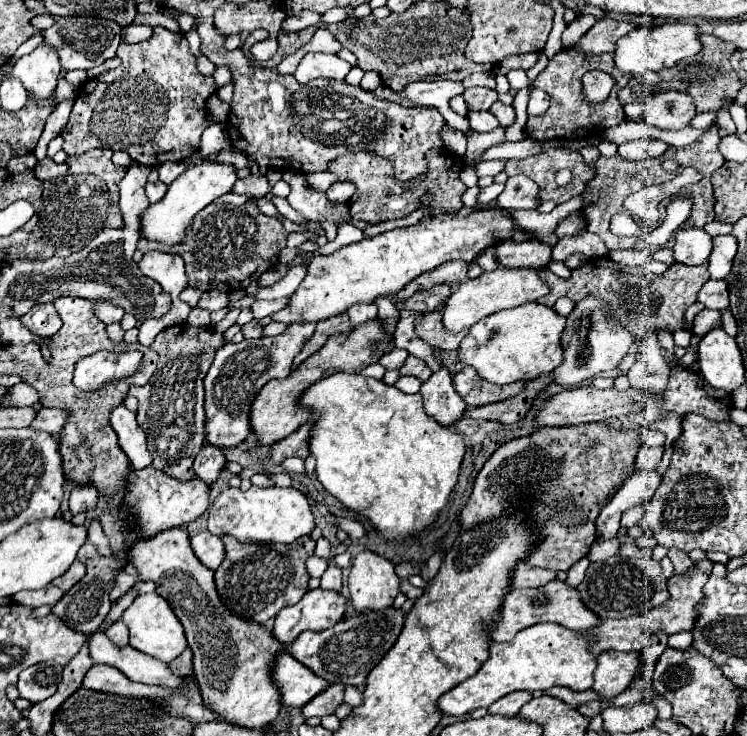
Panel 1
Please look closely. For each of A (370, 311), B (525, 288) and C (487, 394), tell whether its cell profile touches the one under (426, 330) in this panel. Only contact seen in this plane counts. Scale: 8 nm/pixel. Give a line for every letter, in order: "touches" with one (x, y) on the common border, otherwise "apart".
A: apart
B: touches (445, 326)
C: apart

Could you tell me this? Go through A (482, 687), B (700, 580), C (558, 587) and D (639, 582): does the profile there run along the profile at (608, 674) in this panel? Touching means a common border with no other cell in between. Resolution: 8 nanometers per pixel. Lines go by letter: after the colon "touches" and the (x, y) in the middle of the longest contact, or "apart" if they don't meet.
A: touches (593, 671)
B: touches (619, 650)
C: apart
D: apart

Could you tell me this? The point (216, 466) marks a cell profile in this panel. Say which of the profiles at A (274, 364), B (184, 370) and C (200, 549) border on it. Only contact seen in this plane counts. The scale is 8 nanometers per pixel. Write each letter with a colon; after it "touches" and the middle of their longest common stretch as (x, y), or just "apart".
A: touches (214, 446)
B: touches (193, 461)
C: apart

